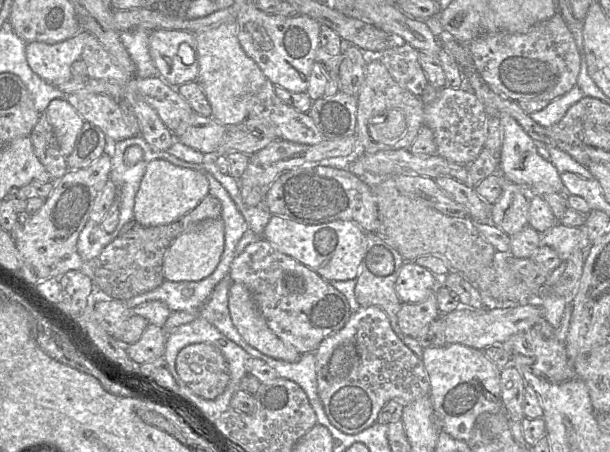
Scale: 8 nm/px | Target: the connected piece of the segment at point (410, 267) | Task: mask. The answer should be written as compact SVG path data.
M405 261L395 282L395 291L403 304L420 303L435 293L440 278L430 270L411 261Z

